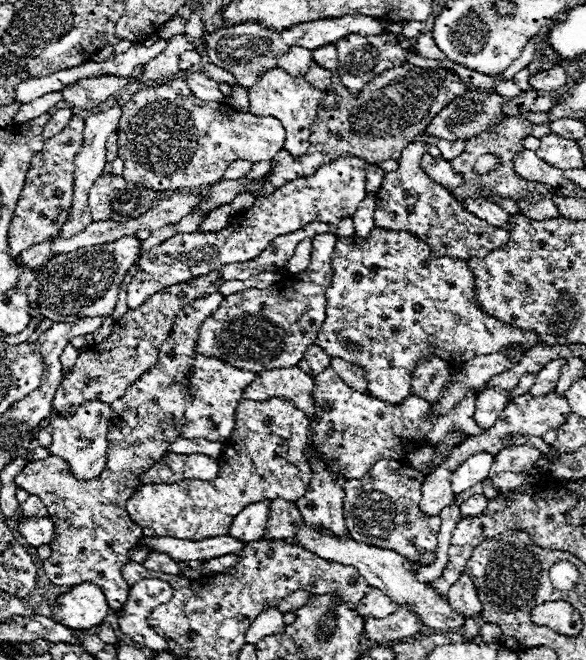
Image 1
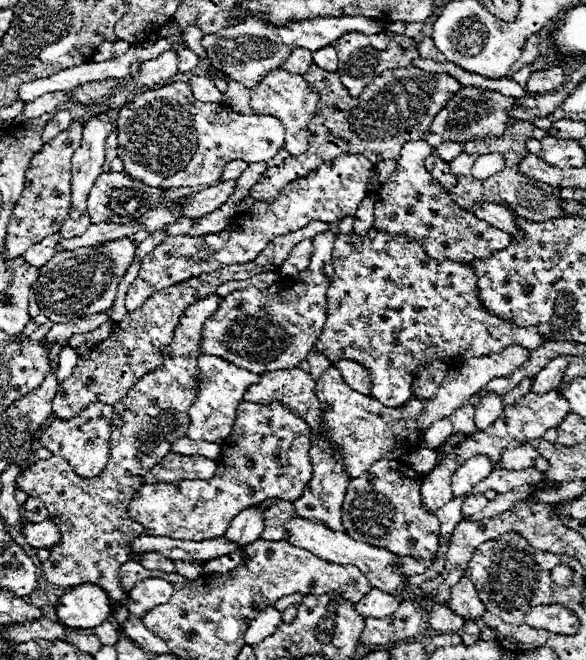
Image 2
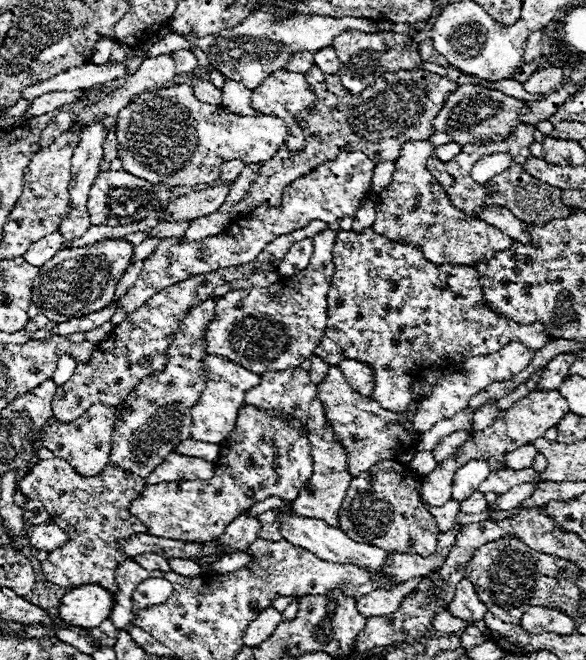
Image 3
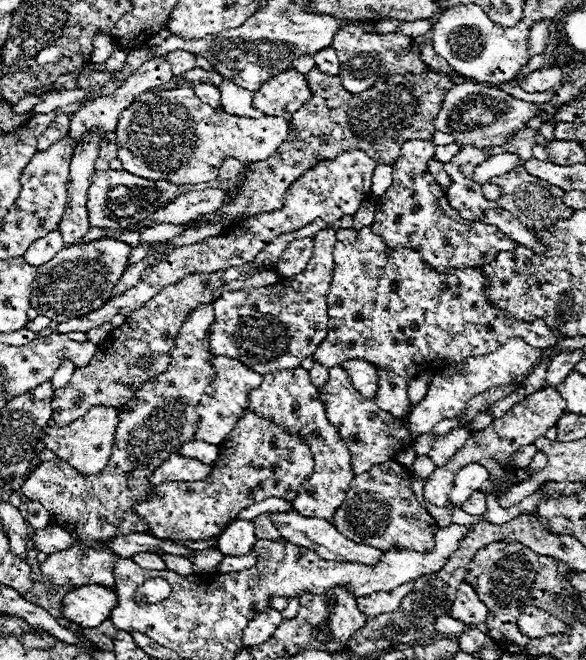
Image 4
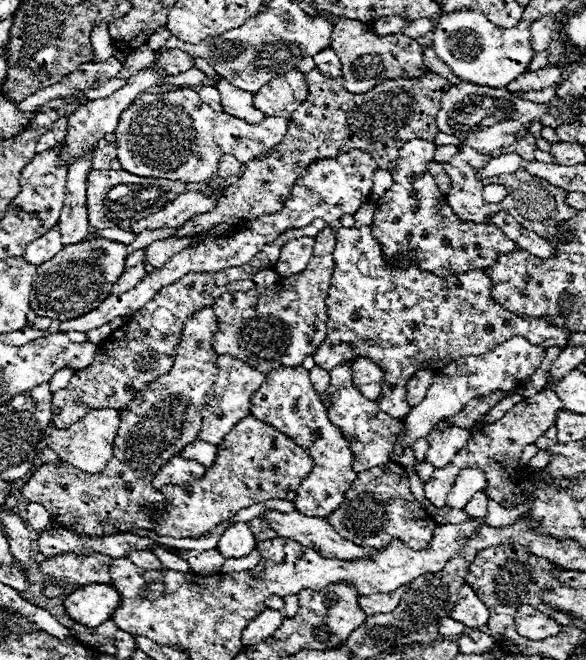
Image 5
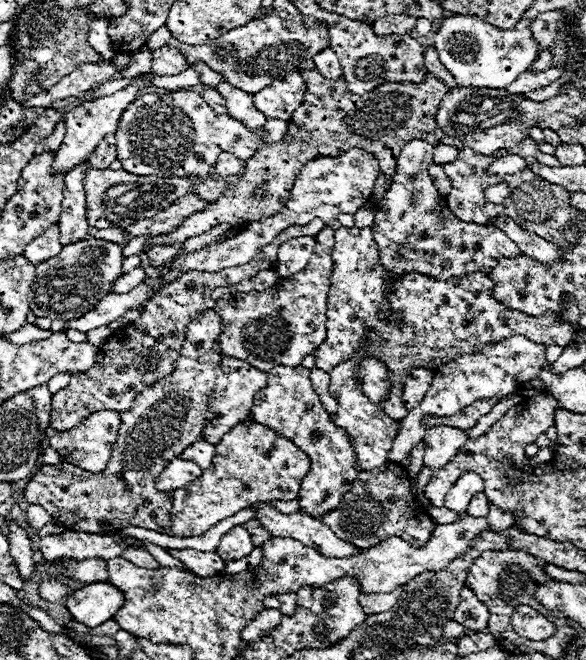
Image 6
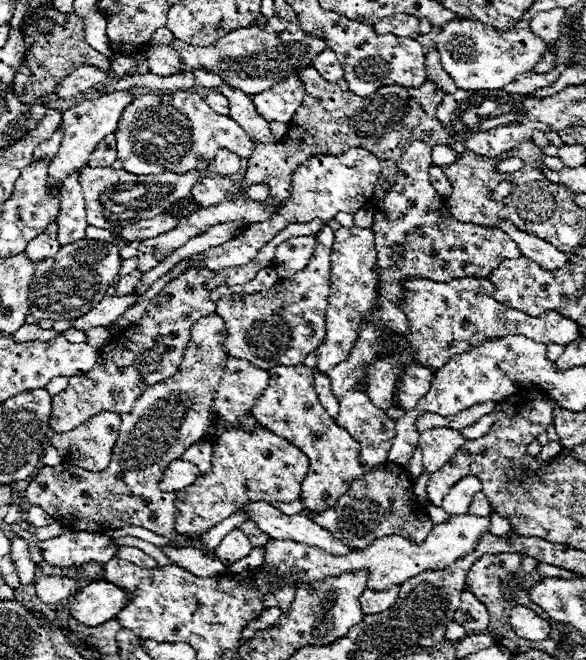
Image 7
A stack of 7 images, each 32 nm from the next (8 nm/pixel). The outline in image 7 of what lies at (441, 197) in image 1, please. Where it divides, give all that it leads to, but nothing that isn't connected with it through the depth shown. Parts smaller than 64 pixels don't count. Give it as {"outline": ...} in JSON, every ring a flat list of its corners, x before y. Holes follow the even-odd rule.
{"outline":[[414,140,406,146,398,160,396,184,378,202,374,212,372,232,376,238,378,266,380,266,380,308,374,310,374,320,398,334,406,334,408,322,404,312,394,304,400,296,400,282,410,276,448,282,452,278,480,276,488,278,490,272,506,258,518,258,522,252,512,238,500,228,482,228,476,224,462,224,454,220,446,208,444,198,434,192,428,168,432,166,430,146]]}

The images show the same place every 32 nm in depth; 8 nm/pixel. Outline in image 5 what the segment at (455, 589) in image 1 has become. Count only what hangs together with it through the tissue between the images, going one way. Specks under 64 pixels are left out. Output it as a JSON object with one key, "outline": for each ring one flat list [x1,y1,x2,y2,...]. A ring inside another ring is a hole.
{"outline":[[462,584,458,590,458,604,454,604,454,612,450,616,468,628,478,628,488,622,488,608,480,602,468,584]]}

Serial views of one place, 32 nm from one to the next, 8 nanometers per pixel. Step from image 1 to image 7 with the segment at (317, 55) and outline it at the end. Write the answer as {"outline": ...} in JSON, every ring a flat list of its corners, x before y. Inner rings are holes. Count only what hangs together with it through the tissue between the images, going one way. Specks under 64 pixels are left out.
{"outline":[[326,48,326,52,320,52,318,56,314,56,312,60,312,66,318,70,318,74,328,80,328,82,338,82,340,78,344,78,344,72,342,72,342,64,338,62,336,54,330,52]]}

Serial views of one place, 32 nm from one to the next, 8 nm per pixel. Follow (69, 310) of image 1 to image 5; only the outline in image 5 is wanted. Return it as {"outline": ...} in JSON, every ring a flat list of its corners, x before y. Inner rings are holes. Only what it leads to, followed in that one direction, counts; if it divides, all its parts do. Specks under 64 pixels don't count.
{"outline":[[106,238,64,246,58,256,36,268,36,278,30,294,32,310,36,312,36,308,48,308,46,316,50,320,66,322,74,316,84,316,90,312,90,308,98,308,98,304,102,304,102,300,112,294,112,286,122,276,126,256,126,244]]}

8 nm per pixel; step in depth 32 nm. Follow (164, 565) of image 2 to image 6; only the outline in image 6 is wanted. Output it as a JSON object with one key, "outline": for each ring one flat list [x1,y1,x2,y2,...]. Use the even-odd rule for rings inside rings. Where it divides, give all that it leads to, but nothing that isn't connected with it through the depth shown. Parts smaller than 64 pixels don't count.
{"outline":[[128,548,128,550,124,550,122,558,130,560,132,564,136,564,140,568,148,568,148,570,156,570,160,566,158,560,152,554,148,554,146,550,142,550,142,548]]}

